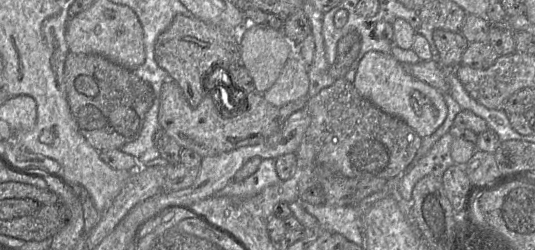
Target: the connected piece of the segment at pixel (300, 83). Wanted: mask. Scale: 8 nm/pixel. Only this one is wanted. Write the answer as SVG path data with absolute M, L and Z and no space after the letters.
M293 54L285 63L273 86L263 94L263 97L269 104L282 107L307 98L308 91L308 67L297 54Z

